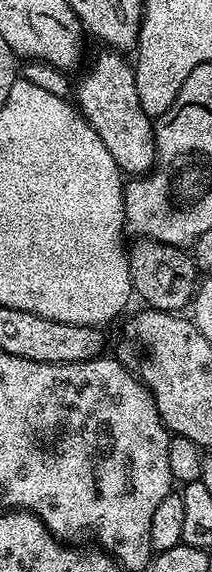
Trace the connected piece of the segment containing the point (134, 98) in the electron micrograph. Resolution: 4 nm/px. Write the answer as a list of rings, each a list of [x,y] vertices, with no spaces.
[[[103,51],[90,65],[90,70],[76,81],[77,108],[100,135],[104,147],[116,159],[118,168],[126,175],[146,175],[156,164],[154,147],[155,122],[140,107],[140,95],[136,95],[135,66],[125,61],[121,52]]]

